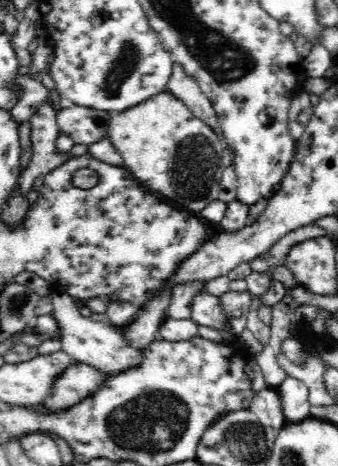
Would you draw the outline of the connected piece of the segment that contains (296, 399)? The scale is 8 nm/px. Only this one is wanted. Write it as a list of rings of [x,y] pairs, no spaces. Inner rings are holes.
[[[286,375],[286,379],[276,388],[281,399],[284,417],[289,422],[300,422],[312,417],[308,402],[308,387],[296,378]]]

